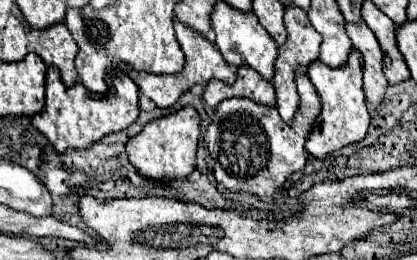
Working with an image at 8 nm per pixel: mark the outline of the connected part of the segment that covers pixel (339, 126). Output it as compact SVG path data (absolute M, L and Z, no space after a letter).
M351 49L349 53L349 61L337 69L327 67L325 63L321 63L319 59L313 61L307 67L307 75L313 81L319 97L321 97L321 113L315 119L315 125L307 137L305 149L307 153L311 153L313 157L327 157L329 153L361 141L367 133L371 115L365 107L365 93L363 93L363 71L361 71L361 53L357 49Z

